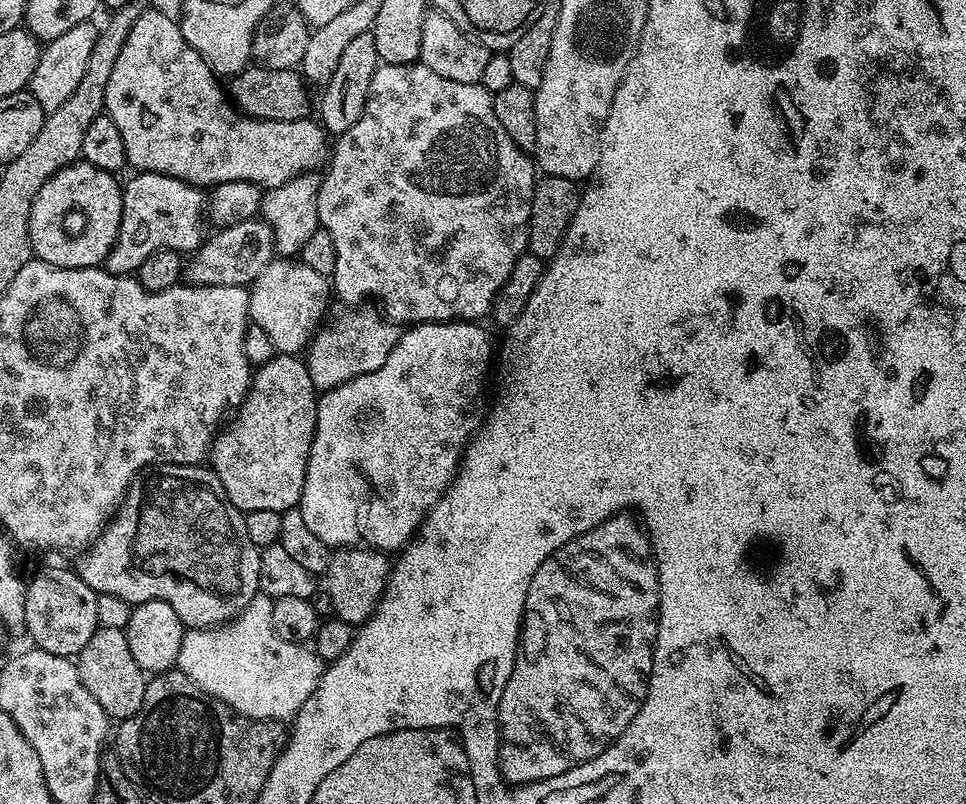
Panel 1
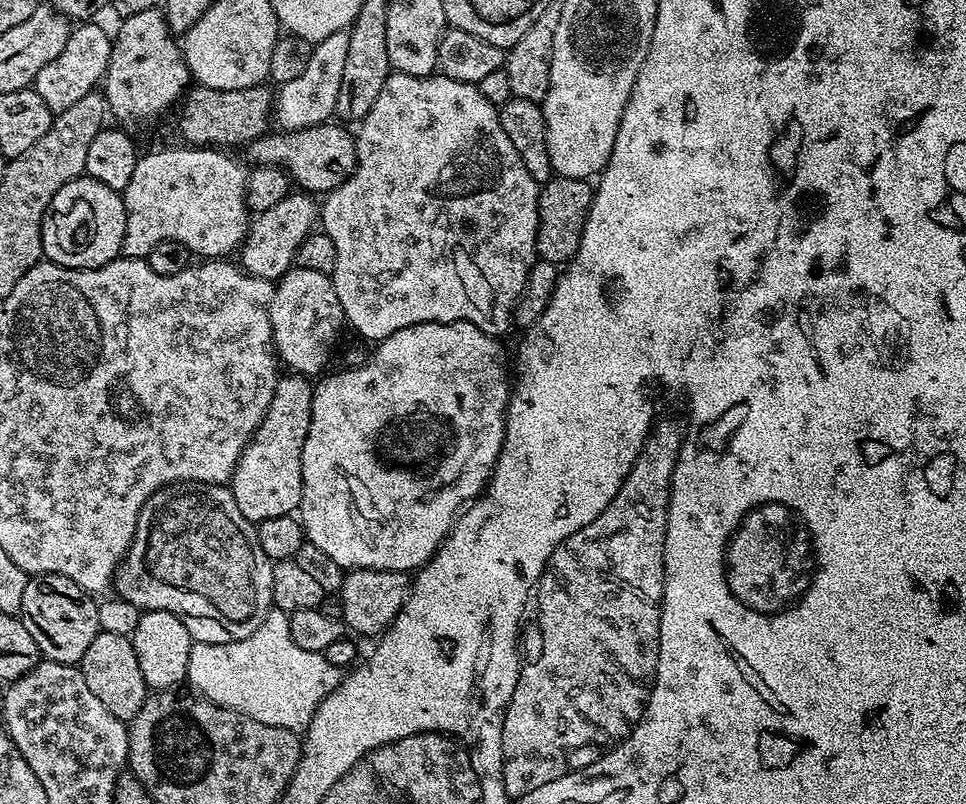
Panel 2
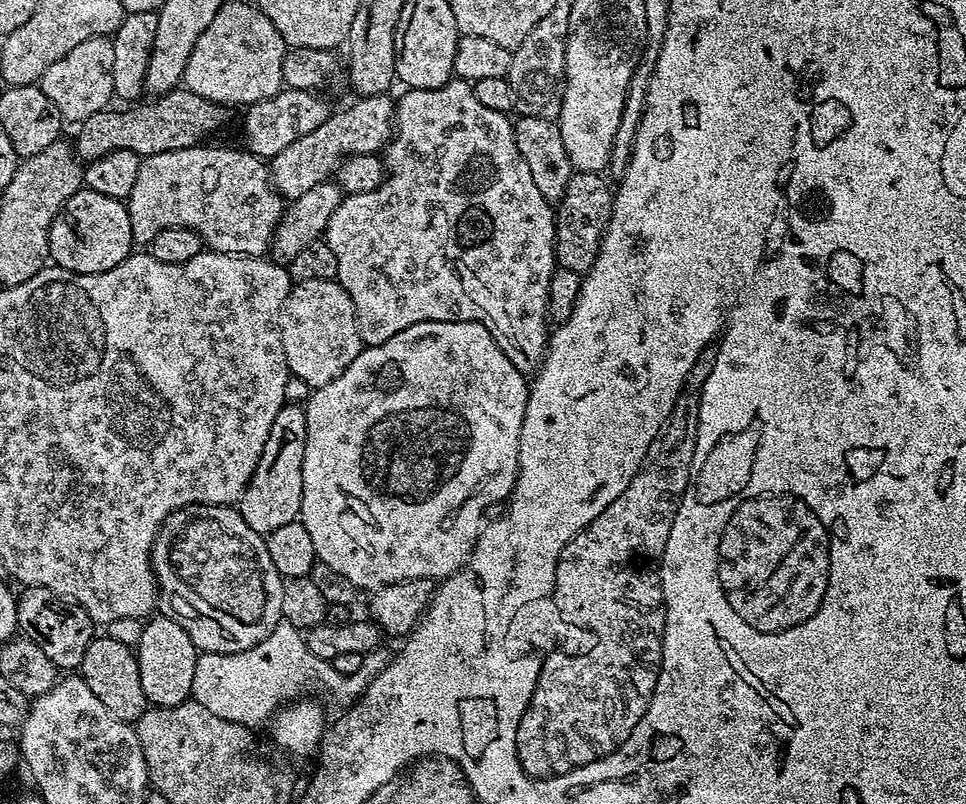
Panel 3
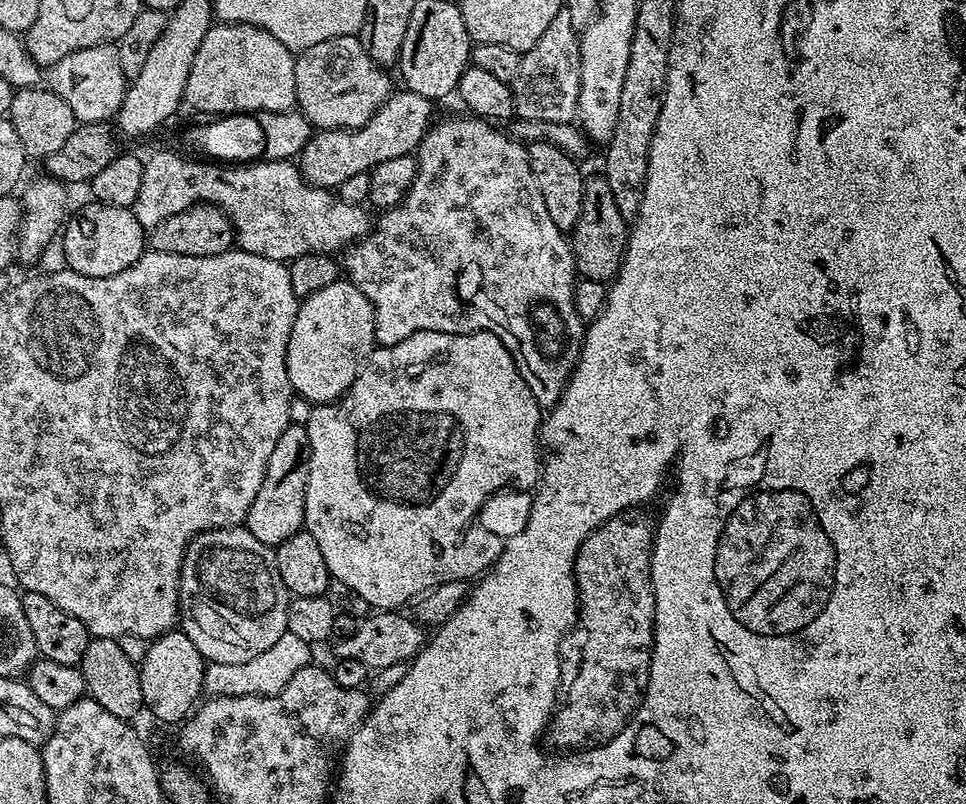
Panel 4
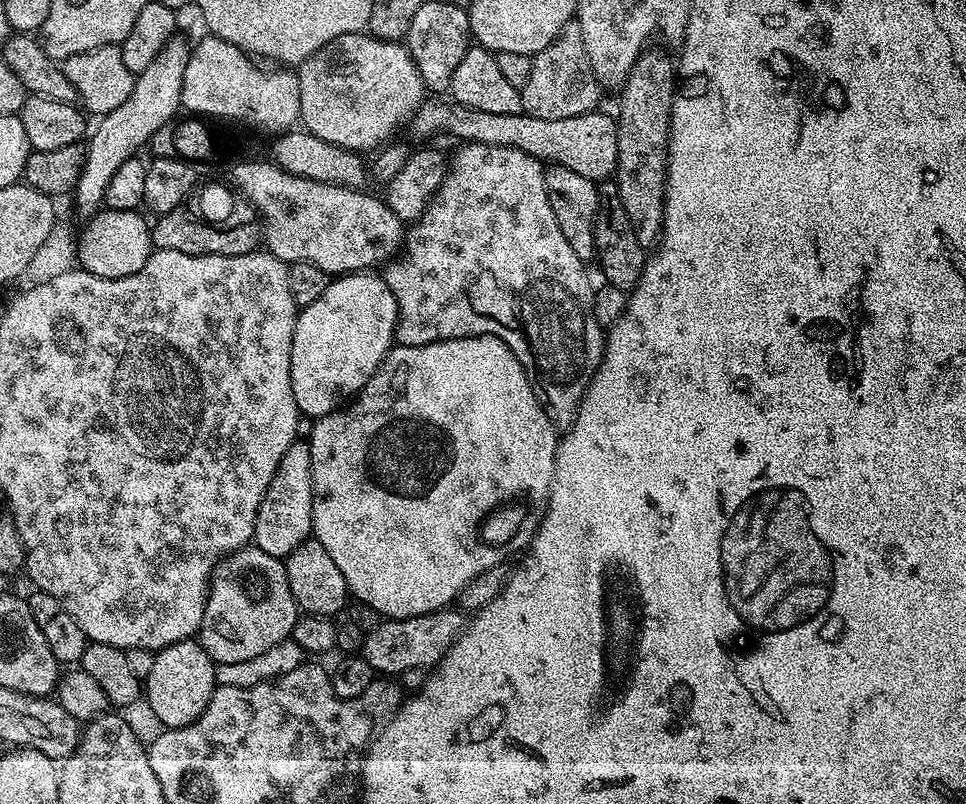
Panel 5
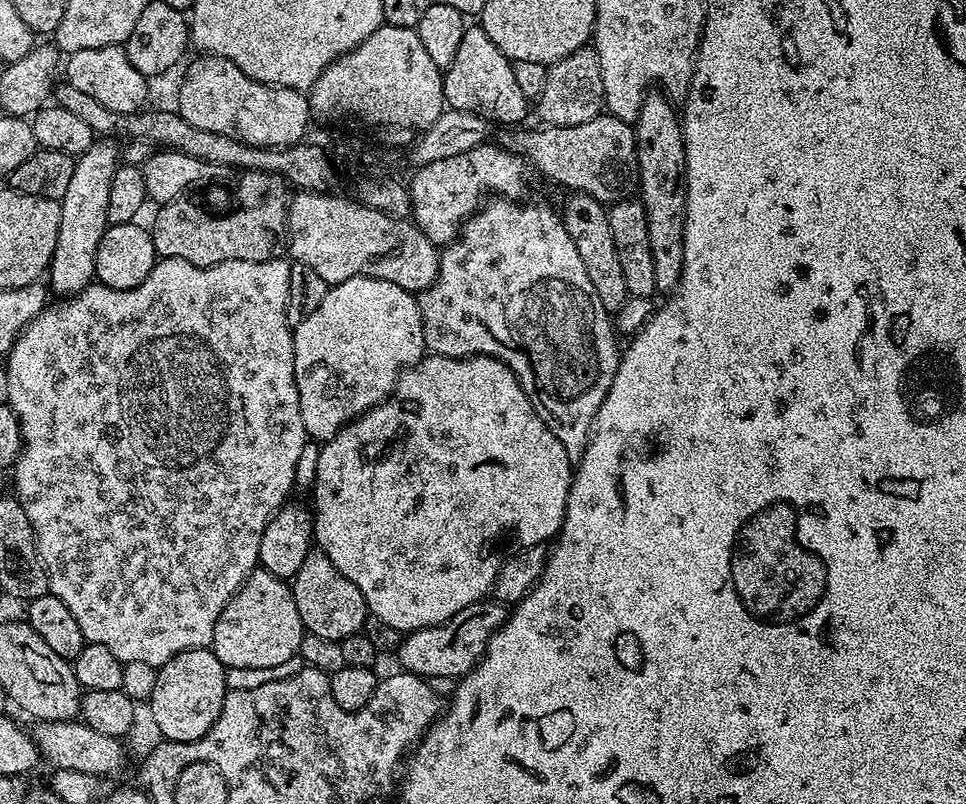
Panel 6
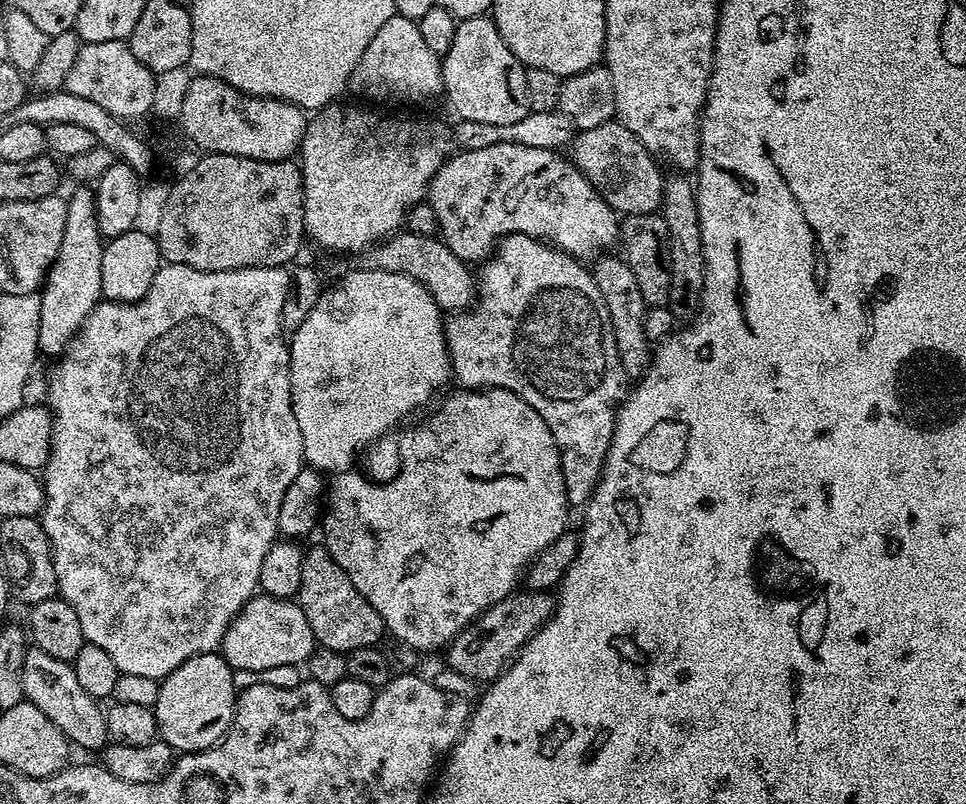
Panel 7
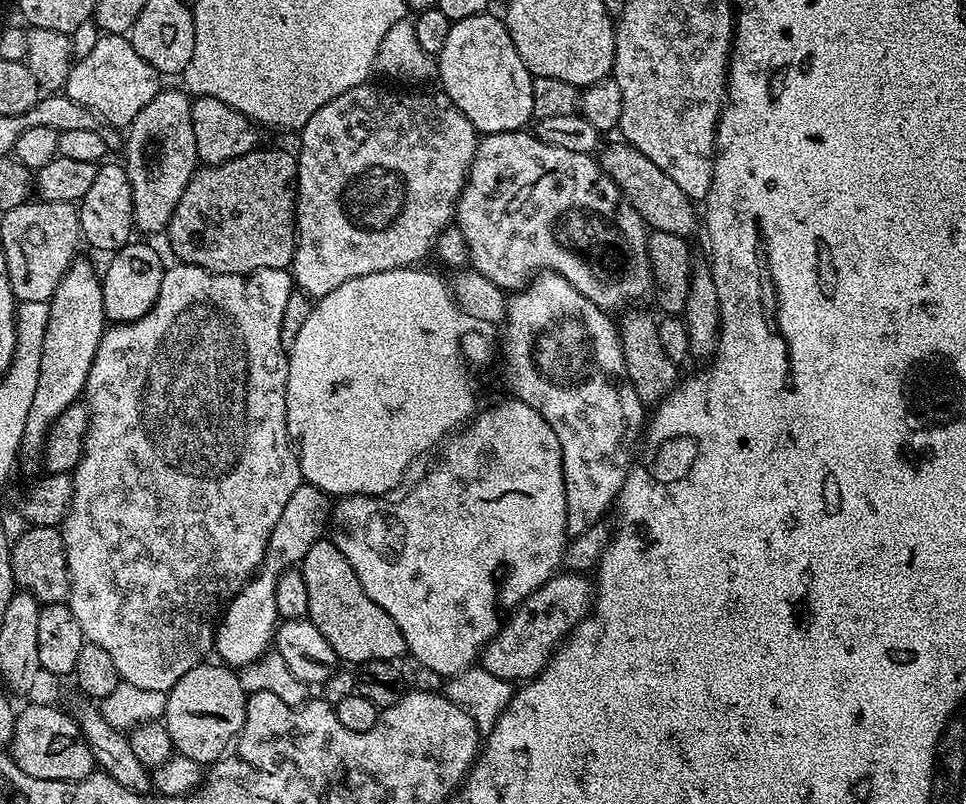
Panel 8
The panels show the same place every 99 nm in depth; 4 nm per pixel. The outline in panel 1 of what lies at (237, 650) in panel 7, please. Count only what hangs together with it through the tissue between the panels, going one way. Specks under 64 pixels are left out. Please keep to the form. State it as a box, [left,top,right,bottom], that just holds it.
[78,464,261,629]

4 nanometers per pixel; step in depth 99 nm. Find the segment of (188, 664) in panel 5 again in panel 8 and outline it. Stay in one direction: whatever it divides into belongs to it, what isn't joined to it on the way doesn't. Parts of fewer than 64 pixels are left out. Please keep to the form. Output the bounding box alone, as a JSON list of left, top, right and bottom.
[162,662,248,766]

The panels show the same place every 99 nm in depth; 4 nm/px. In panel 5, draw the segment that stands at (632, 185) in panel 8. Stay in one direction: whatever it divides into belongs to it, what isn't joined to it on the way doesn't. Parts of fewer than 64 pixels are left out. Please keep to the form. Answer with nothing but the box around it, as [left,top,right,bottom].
[411,102,618,182]

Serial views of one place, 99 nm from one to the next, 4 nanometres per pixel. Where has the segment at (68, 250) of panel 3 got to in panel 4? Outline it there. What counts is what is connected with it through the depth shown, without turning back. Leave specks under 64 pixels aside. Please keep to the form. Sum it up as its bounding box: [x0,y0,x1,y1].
[62,202,146,278]

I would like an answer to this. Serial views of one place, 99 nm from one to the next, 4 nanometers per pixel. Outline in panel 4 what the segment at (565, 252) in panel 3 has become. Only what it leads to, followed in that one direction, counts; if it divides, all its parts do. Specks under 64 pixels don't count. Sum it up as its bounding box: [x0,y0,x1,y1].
[570,175,629,280]

